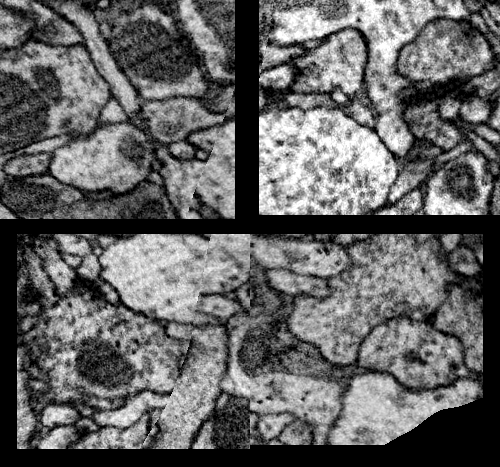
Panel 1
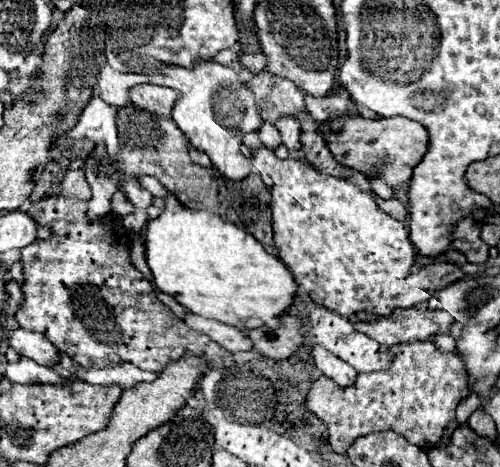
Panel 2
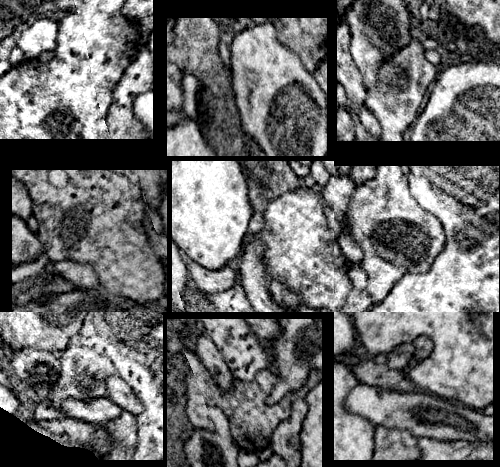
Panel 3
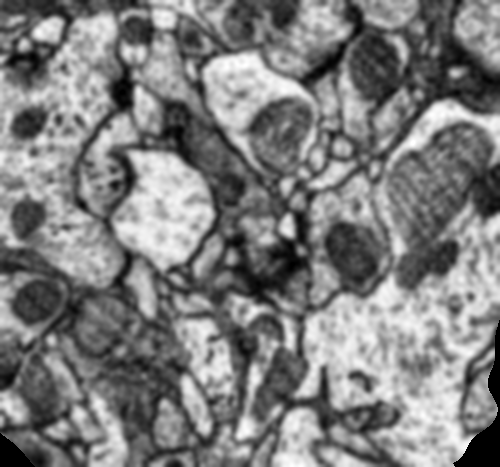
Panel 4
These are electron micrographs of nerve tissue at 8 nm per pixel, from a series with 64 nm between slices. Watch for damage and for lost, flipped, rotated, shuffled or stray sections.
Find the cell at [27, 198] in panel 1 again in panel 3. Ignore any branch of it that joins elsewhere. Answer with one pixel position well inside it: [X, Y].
[267, 170]

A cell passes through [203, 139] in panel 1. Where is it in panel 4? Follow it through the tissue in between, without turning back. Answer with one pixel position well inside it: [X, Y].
[318, 157]

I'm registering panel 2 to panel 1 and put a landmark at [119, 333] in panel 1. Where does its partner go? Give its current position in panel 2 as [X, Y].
[124, 294]

